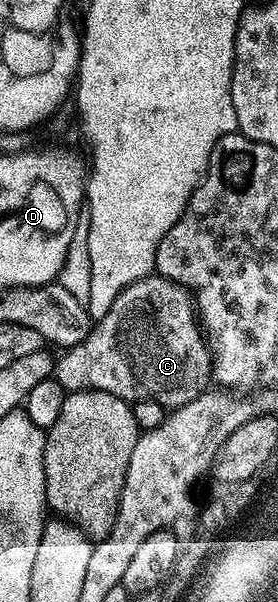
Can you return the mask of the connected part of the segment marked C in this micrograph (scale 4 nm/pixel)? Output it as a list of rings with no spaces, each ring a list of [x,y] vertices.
[[[160,276],[141,278],[126,288],[88,337],[62,354],[65,355],[56,359],[52,372],[62,391],[106,390],[127,403],[151,400],[166,408],[176,408],[206,393],[205,384],[211,380],[211,352],[195,317],[194,301],[187,290]]]

